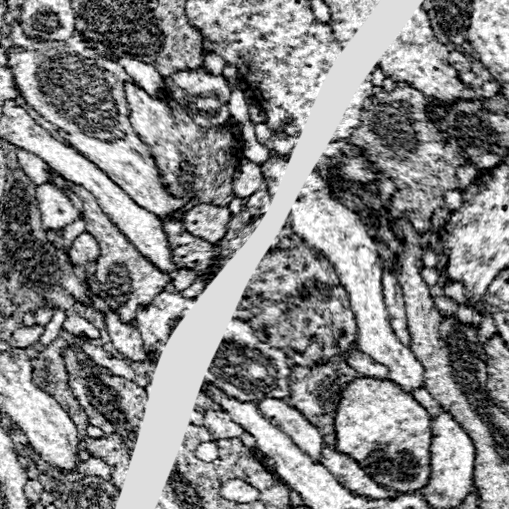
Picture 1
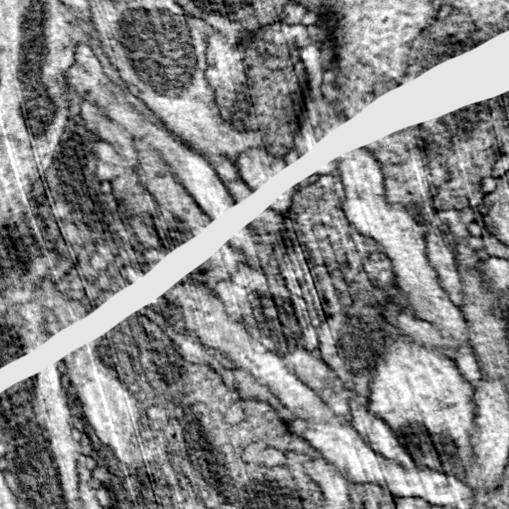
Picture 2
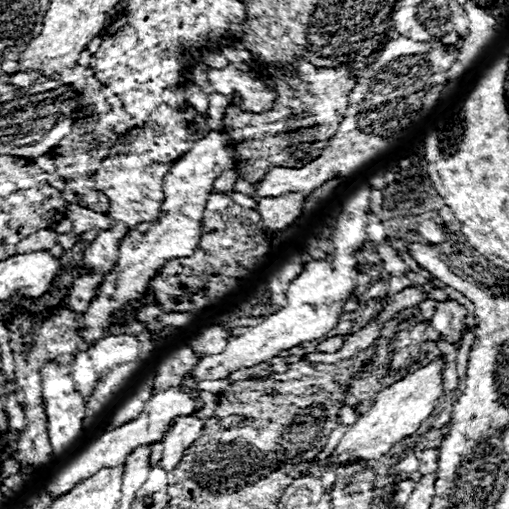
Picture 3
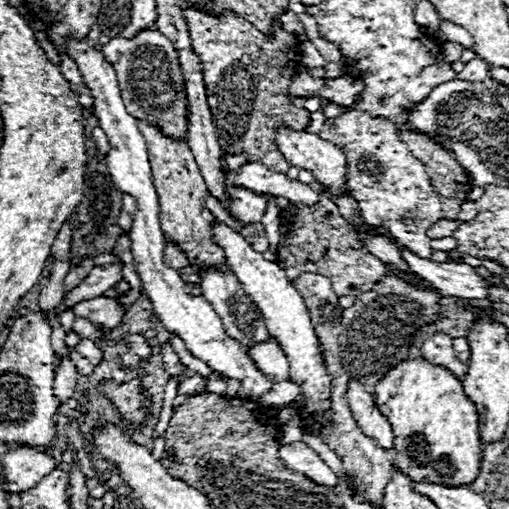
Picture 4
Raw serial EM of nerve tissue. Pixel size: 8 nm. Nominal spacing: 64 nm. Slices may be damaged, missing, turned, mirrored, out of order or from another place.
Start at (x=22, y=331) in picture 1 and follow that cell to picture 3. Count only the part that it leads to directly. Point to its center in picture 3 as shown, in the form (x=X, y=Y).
(x=448, y=315)

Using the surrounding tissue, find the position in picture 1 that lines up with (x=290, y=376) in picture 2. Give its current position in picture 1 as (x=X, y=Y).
(x=262, y=421)

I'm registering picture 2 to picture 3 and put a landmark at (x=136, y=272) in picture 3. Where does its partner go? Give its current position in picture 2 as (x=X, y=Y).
(x=407, y=259)

